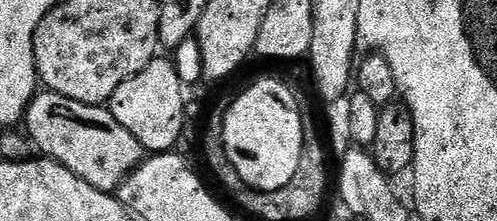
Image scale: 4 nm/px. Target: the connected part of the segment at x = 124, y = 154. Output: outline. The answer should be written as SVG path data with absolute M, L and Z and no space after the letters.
M51 92L37 93L28 105L23 125L28 126L27 137L35 149L36 146L40 149L37 151L41 155L70 168L74 176L107 194L119 191L121 184L146 157L144 146L138 144L104 106L78 104L78 100Z

